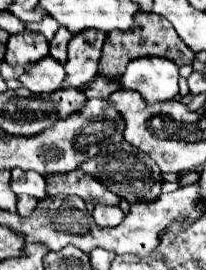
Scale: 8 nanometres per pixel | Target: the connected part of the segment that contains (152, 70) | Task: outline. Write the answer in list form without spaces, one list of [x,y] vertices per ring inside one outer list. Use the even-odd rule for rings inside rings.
[[[136,58],[118,80],[122,86],[136,90],[148,104],[174,100],[178,96],[178,66],[166,58]]]

